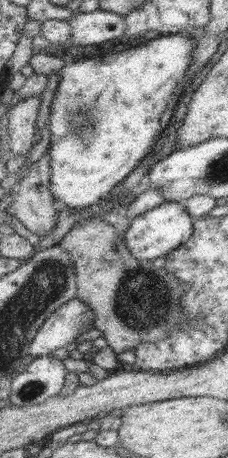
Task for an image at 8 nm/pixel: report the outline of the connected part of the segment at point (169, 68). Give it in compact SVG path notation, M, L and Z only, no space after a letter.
M187 33L162 34L162 36L148 40L147 43L143 42L127 50L115 49L110 53L106 53L104 56L98 55L97 58L94 56L94 58L79 59L61 68L60 82L50 105L48 122L51 130L50 147L48 148L51 166L50 190L55 200L60 200L62 204L66 204L65 208L70 208L70 210L72 210L72 208L74 208L74 210L80 210L80 208L88 208L88 206L92 206L92 204L98 202L108 201L111 194L115 192L117 185L123 182L123 180L142 162L145 156L149 154L150 147L152 147L154 140L156 140L156 136L158 136L160 130L162 130L160 120L162 120L169 112L169 109L171 109L176 90L184 81L185 74L188 73L188 67L190 67L192 59L194 59L192 51L194 51L196 41L200 41L199 38L192 38L192 36Z

